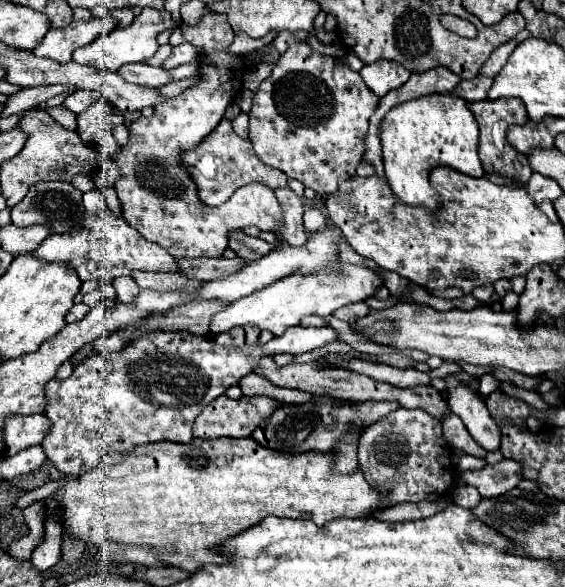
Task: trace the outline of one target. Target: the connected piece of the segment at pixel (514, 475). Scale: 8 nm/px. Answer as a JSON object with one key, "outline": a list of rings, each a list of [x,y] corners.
{"outline":[[[503,459],[501,463],[497,463],[497,465],[487,465],[487,467],[481,469],[481,471],[463,471],[463,473],[461,473],[461,479],[463,479],[467,485],[475,487],[475,489],[481,493],[481,497],[497,497],[499,493],[507,493],[507,491],[511,491],[513,487],[517,487],[517,483],[521,481],[521,465],[519,465],[517,461]]]}

